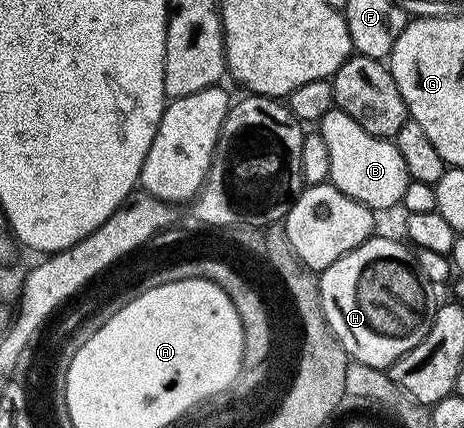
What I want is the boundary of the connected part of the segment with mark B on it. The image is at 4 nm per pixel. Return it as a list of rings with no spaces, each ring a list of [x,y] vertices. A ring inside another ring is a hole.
[[[336,108],[321,118],[319,132],[327,144],[327,156],[331,160],[331,185],[374,212],[401,206],[401,197],[403,192],[407,192],[407,184],[411,179],[407,164],[403,164],[403,156],[399,156],[396,141],[371,136],[371,132],[359,128],[359,124],[355,124],[347,112]]]

